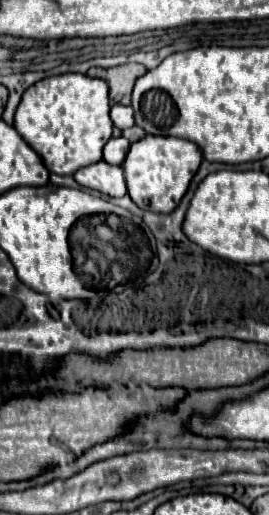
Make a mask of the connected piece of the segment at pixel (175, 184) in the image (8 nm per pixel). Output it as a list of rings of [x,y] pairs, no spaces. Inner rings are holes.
[[[145,136],[143,140],[131,144],[131,150],[121,164],[131,200],[143,210],[153,210],[161,214],[173,212],[173,208],[177,208],[177,204],[185,196],[191,178],[197,174],[201,160],[201,148],[189,140],[169,136]]]

